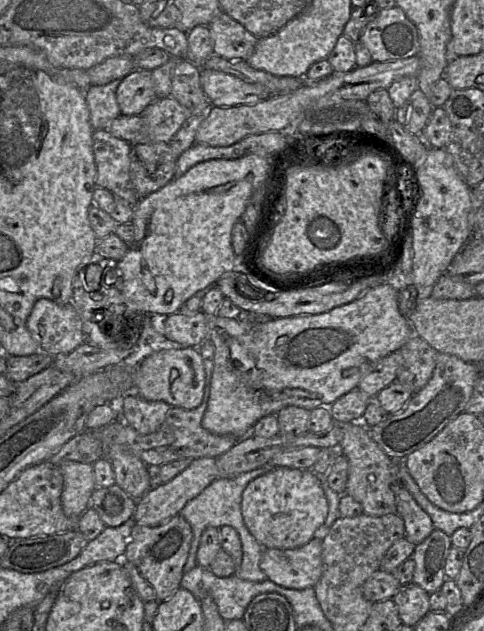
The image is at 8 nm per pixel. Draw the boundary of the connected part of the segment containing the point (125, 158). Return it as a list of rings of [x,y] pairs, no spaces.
[[[107,129],[94,130],[93,152],[97,168],[96,187],[105,188],[118,195],[135,209],[140,201],[130,180],[130,161],[132,145],[127,141],[113,136]]]

